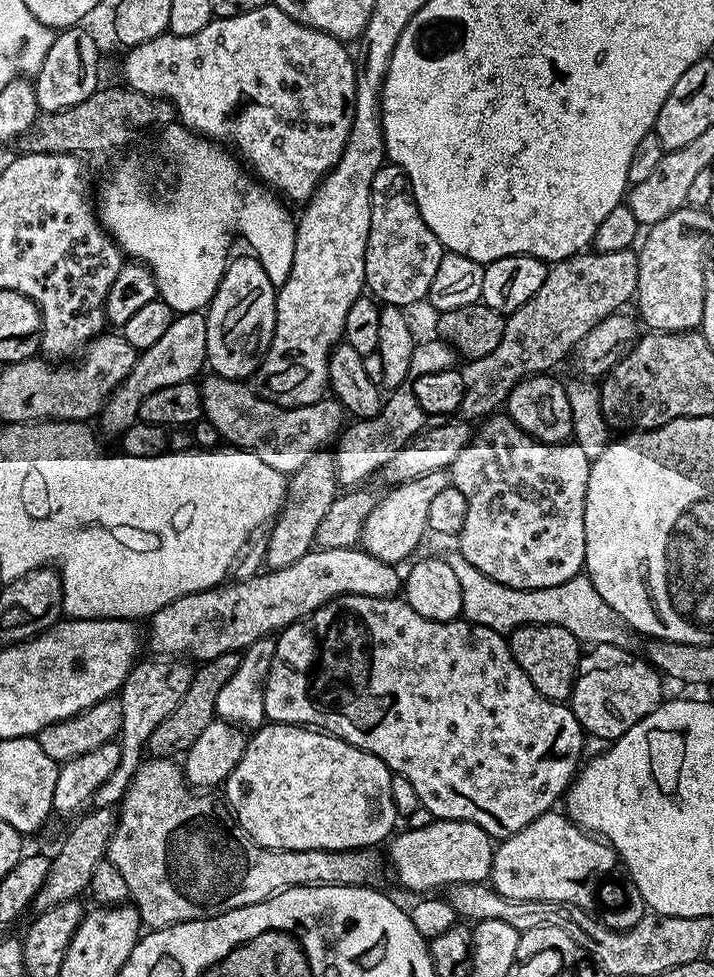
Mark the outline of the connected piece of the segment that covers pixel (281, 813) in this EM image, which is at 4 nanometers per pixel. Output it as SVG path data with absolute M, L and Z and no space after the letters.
M268 722L251 733L242 758L224 781L222 791L242 830L263 848L347 852L383 845L393 835L392 827L398 821L392 793L393 775L382 758L330 732L303 724Z

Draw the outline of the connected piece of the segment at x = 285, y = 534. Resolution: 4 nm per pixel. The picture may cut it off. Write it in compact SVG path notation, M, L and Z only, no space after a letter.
M331 451L315 452L297 472L291 473L283 508L278 513L278 519L271 525L272 533L266 539L264 559L269 569L291 566L293 562L298 562L298 558L313 551L318 526L322 526L322 518L326 518L326 510L330 510L337 495L336 458Z

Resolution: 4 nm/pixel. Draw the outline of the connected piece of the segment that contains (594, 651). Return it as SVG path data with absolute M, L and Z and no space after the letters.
M598 644L581 655L570 707L589 737L597 736L605 742L617 740L665 699L665 681L661 673L647 659L639 660L634 653L616 644Z

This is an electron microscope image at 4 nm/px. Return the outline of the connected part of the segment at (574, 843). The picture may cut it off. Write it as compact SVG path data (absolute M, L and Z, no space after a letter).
M553 810L543 812L530 826L503 837L495 845L490 883L507 900L549 900L591 909L600 881L617 864L611 844L585 832L563 811Z

